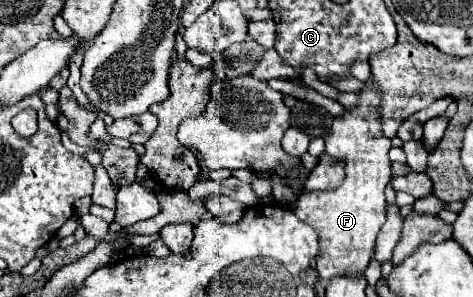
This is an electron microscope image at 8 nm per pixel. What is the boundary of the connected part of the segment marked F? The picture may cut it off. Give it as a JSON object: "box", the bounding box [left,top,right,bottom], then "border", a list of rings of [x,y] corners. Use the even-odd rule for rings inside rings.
{"box":[291,79,391,281],"border":[[[369,79],[359,93],[359,105],[347,111],[343,119],[333,121],[325,151],[345,159],[347,173],[341,187],[331,191],[303,191],[291,205],[297,217],[319,231],[321,251],[317,255],[317,273],[321,281],[333,277],[361,277],[375,253],[377,235],[387,217],[385,187],[391,179],[391,161],[387,157],[391,141],[383,135],[377,119],[377,89]]]}

